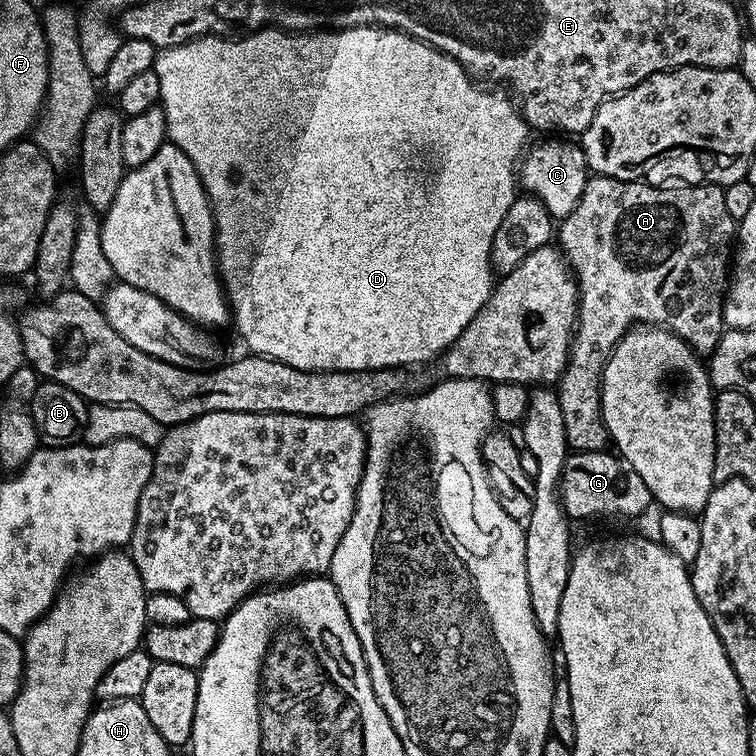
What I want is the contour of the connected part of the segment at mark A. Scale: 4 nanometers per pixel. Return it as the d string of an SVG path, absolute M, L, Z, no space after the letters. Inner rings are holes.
M589 175L586 190L582 190L582 198L578 198L578 206L574 206L572 213L558 224L558 247L563 252L565 260L568 261L568 266L576 277L576 285L580 288L580 311L576 317L576 331L568 354L568 365L564 367L564 372L558 381L558 395L562 406L562 419L566 421L566 438L569 449L576 452L601 451L609 443L608 431L600 416L600 376L604 373L604 364L608 361L608 355L612 353L612 347L624 337L629 328L641 324L667 328L675 336L683 338L696 352L711 354L716 351L718 342L724 337L726 331L724 294L730 279L730 261L734 256L734 241L737 236L738 222L734 218L730 218L730 213L726 210L724 188L719 184L657 186L647 182Z

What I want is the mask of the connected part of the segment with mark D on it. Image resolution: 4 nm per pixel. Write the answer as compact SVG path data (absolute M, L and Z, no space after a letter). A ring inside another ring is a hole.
M363 24L357 28L310 32L289 32L275 26L265 26L257 31L241 35L239 38L202 36L198 40L188 40L173 48L159 49L154 67L160 83L160 104L166 114L168 140L178 145L186 154L186 158L190 158L190 162L194 162L194 170L198 170L198 178L206 190L212 207L212 217L216 227L216 267L220 273L220 283L224 285L224 295L227 296L230 305L231 323L233 325L236 323L236 332L244 339L244 344L248 347L245 349L249 353L265 356L278 362L286 362L286 366L294 366L298 370L307 372L372 372L375 368L428 366L456 341L458 334L462 334L462 330L466 330L466 326L470 326L474 314L478 314L478 310L482 310L482 306L490 298L494 287L492 266L494 234L498 231L502 218L506 218L506 210L510 210L512 201L518 195L518 165L522 159L522 153L529 143L528 123L520 115L519 107L513 103L507 91L477 82L469 76L466 69L457 60L450 58L445 52L437 52L436 49L418 38L407 36L405 32L399 32L397 28L381 28L370 24Z

